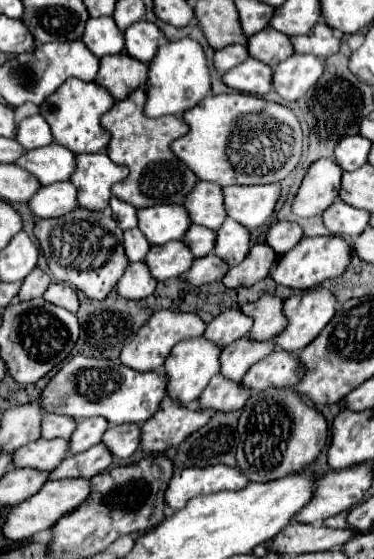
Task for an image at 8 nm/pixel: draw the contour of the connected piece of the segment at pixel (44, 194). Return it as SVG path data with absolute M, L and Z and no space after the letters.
M52 183L50 187L42 187L34 199L28 203L30 211L36 217L62 217L78 207L76 187L68 183Z

